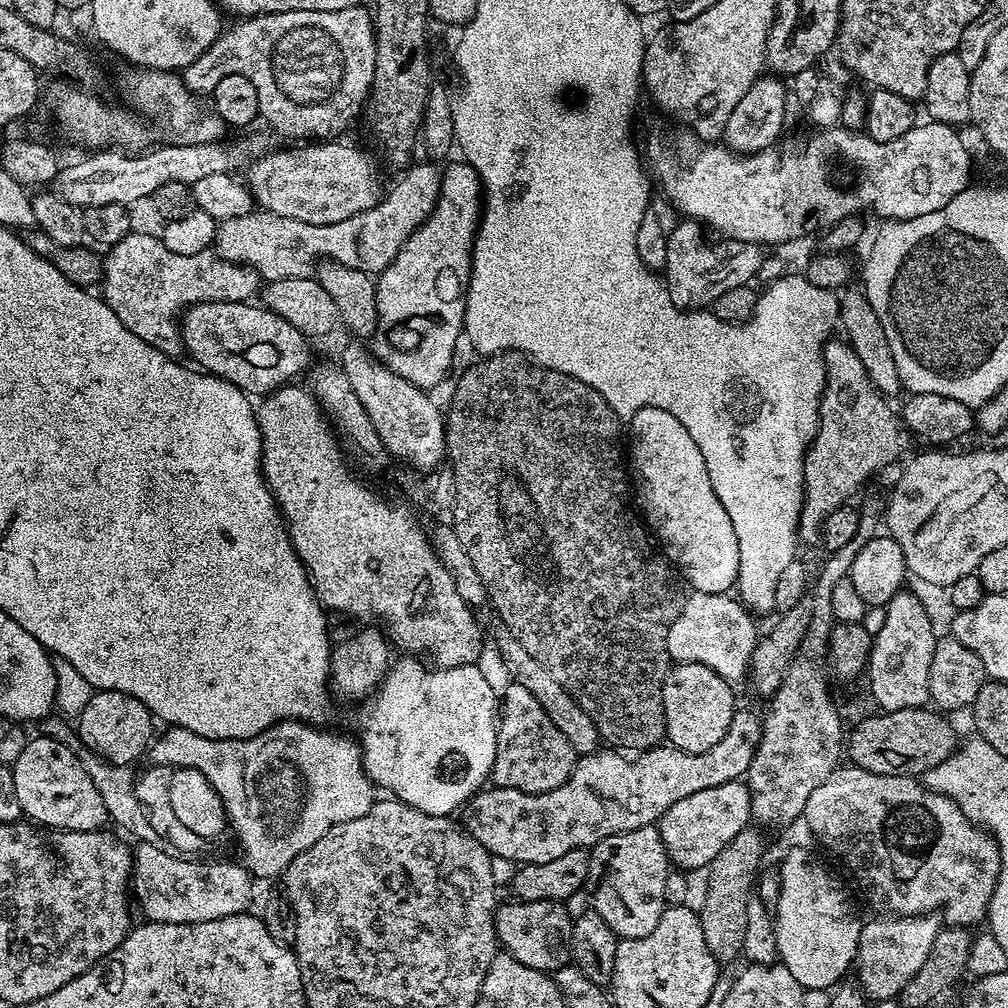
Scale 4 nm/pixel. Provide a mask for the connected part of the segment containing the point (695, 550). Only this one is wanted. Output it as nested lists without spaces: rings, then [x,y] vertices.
[[[661,408],[638,409],[632,415],[630,427],[630,468],[635,479],[636,476],[640,479],[638,508],[643,523],[650,529],[663,555],[675,565],[686,584],[688,579],[689,589],[708,594],[731,593],[736,588],[738,578],[738,537],[734,535],[734,525],[730,523],[730,514],[726,514],[726,506],[722,506],[722,502],[718,502],[718,494],[714,494],[710,473],[706,471],[706,458],[702,458],[698,442],[690,438],[690,430],[686,430],[686,426],[682,426],[682,422],[678,422],[670,410]]]

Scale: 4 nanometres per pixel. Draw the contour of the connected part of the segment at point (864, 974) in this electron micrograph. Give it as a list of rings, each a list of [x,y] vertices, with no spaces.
[[[889,915],[884,920],[863,921],[860,929],[860,949],[856,951],[858,968],[860,964],[859,987],[869,1001],[877,1002],[882,999],[899,997],[914,974],[922,967],[930,954],[936,935],[942,927],[939,915],[927,916],[894,916]]]

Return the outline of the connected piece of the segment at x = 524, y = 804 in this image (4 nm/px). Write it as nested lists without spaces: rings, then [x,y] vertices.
[[[741,707],[730,722],[730,730],[726,730],[722,739],[702,754],[690,754],[671,746],[657,746],[641,751],[637,760],[631,760],[628,757],[631,755],[620,750],[597,750],[579,757],[570,779],[554,790],[523,792],[513,788],[485,787],[466,805],[466,831],[493,856],[501,856],[517,865],[545,864],[554,862],[554,858],[562,858],[562,854],[570,854],[570,850],[575,848],[591,849],[592,845],[608,836],[655,825],[660,816],[674,806],[674,802],[682,802],[682,798],[690,798],[690,794],[698,794],[698,790],[714,790],[714,786],[747,777],[750,762],[758,750],[761,727],[761,717]]]

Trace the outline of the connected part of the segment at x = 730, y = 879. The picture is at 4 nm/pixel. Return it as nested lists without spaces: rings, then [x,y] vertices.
[[[756,826],[744,828],[727,846],[717,854],[708,865],[708,889],[704,892],[704,905],[699,905],[698,915],[702,934],[706,934],[706,942],[710,950],[716,956],[717,961],[740,960],[744,951],[744,939],[746,938],[746,902],[754,895],[754,885],[762,871],[760,859],[764,856],[764,840],[760,837],[761,829]]]

